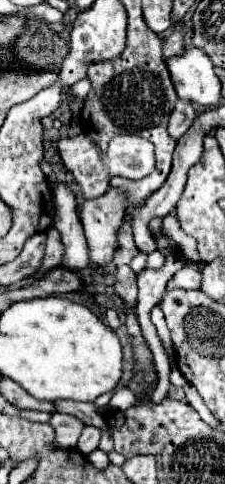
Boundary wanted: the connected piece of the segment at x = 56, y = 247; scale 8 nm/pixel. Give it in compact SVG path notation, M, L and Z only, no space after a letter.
M50 228L46 232L46 236L48 236L48 240L46 240L46 252L44 252L42 266L38 268L38 272L48 272L48 270L56 268L60 264L60 260L62 260L62 252L64 252L62 242L60 242L60 234L58 234L56 228Z

